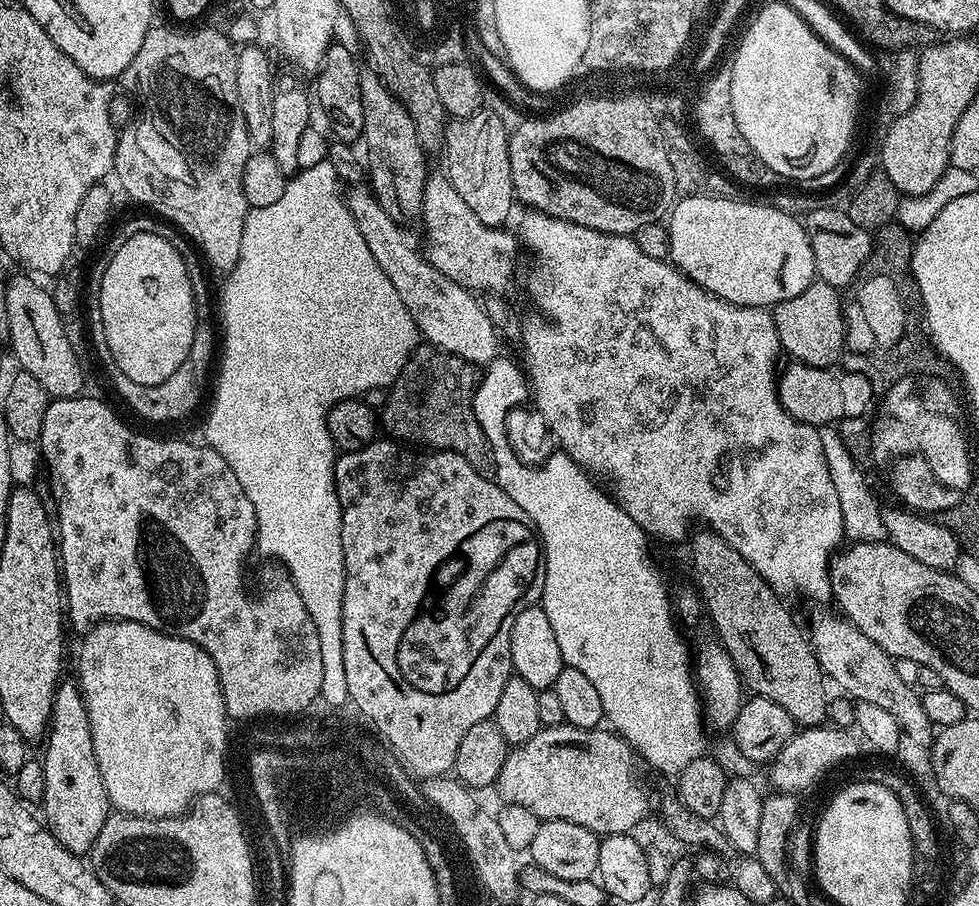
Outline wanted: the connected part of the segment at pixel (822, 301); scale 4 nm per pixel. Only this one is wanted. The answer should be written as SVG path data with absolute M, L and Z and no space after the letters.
M817 279L802 294L794 294L794 298L775 305L771 314L781 349L801 364L831 369L832 363L846 352L846 308L842 300L840 304L840 296L837 288Z

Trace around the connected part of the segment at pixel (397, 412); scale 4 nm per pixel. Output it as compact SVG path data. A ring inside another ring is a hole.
M417 347L400 377L391 384L384 413L381 411L378 416L379 423L383 431L385 428L389 432L385 433L397 441L420 444L416 446L438 452L457 452L478 474L491 477L494 472L492 451L472 409L477 383L477 365L437 347Z

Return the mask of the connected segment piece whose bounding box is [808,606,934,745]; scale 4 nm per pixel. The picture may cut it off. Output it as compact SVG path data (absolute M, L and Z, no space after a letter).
M824 606L816 608L818 609L810 614L808 637L821 671L831 681L833 679L853 701L871 702L881 710L894 714L905 737L927 745L933 739L934 726L930 718L926 718L926 710L922 710L921 693L915 687L902 682L895 670L895 659L886 650L882 650L882 646L862 634L843 615L835 611L832 613L824 609Z

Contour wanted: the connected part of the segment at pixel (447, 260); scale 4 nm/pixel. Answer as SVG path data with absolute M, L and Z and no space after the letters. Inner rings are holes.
M429 175L424 187L423 220L424 232L428 235L426 259L443 275L476 294L504 294L504 291L511 286L512 275L516 272L517 237L513 233L512 237L507 232L509 230L507 227L491 228L478 222L474 210L470 210L470 206L466 206L466 202L462 202L462 197L458 194L458 190L454 190L454 186L448 180L447 175Z

